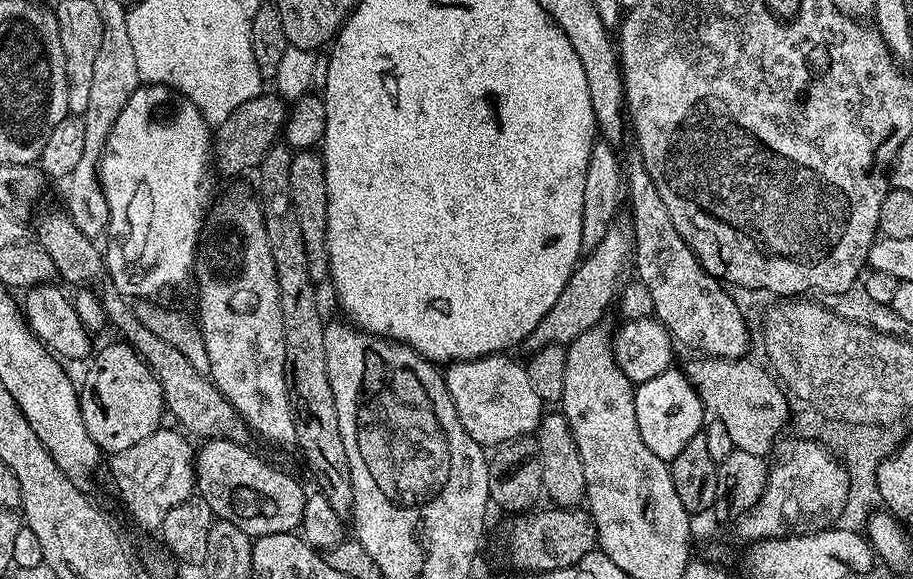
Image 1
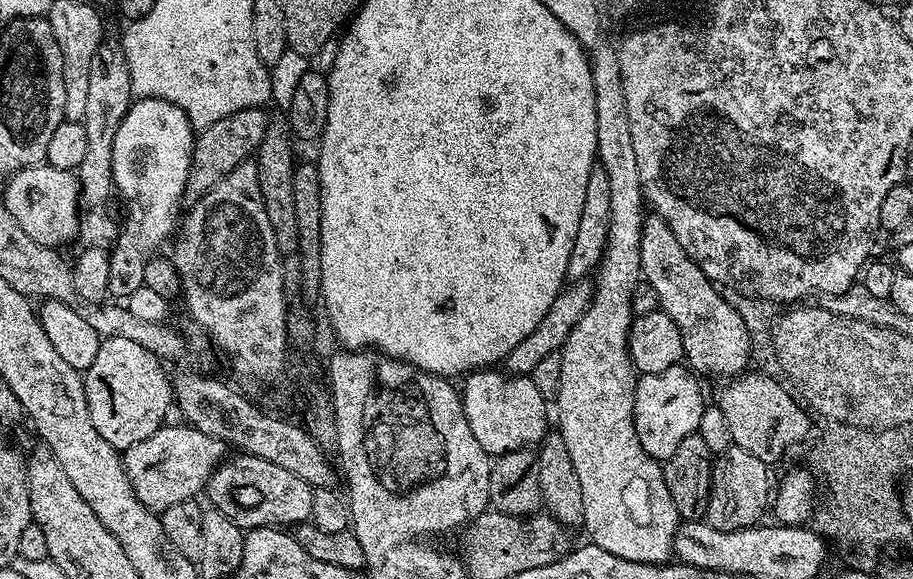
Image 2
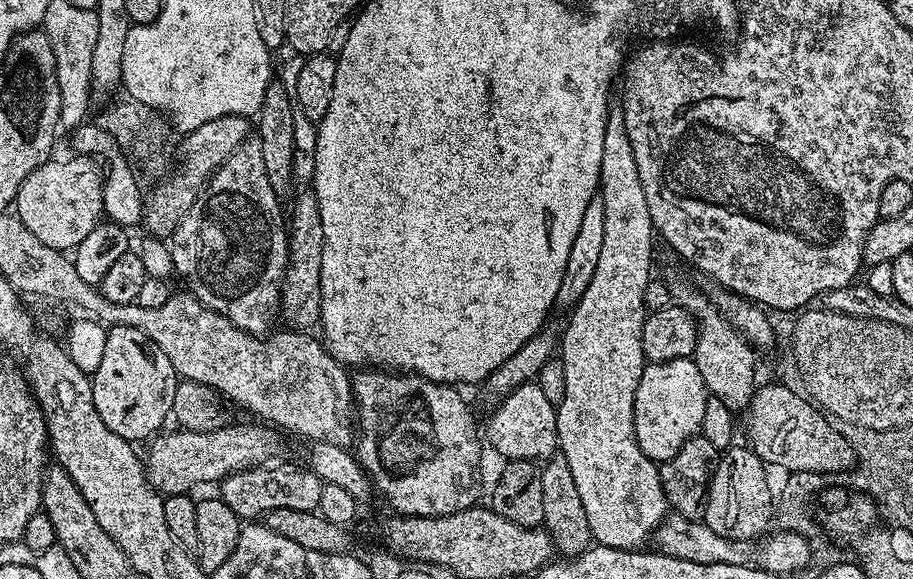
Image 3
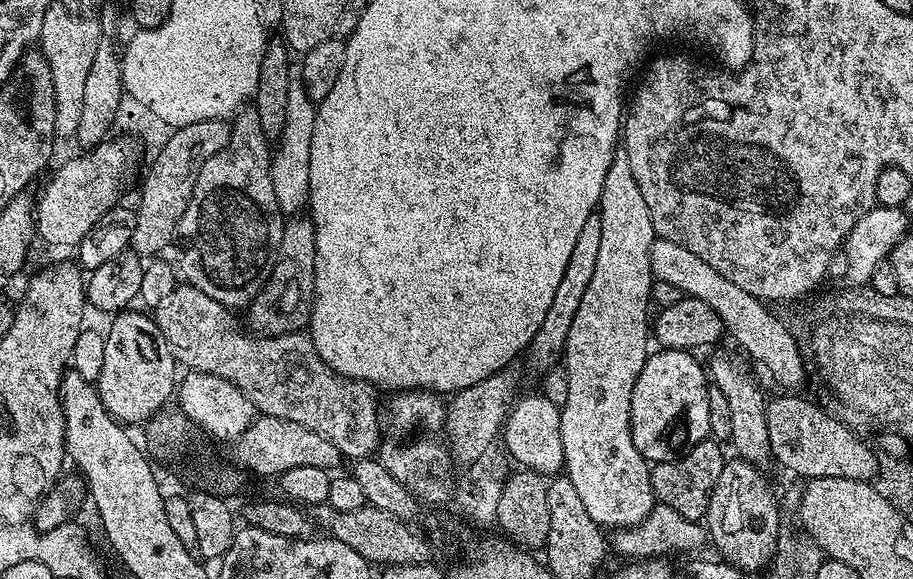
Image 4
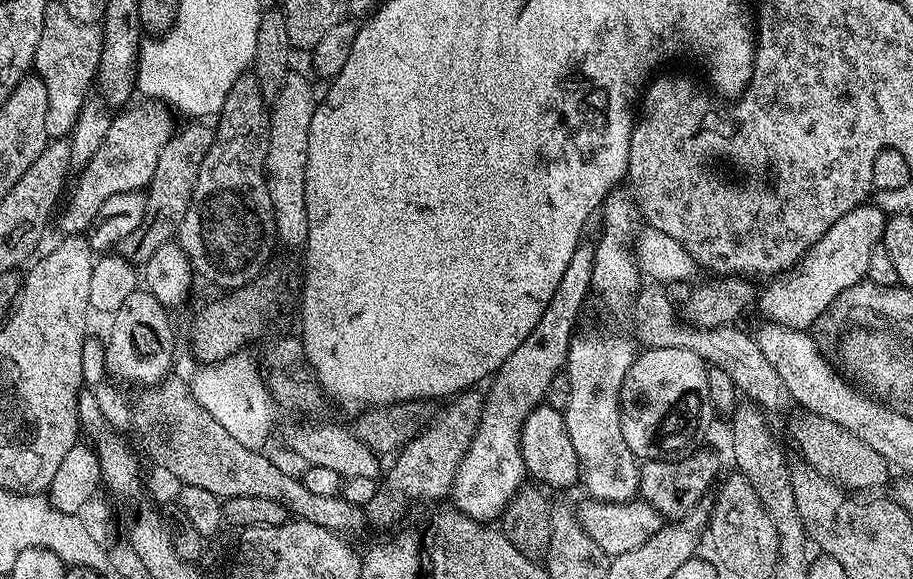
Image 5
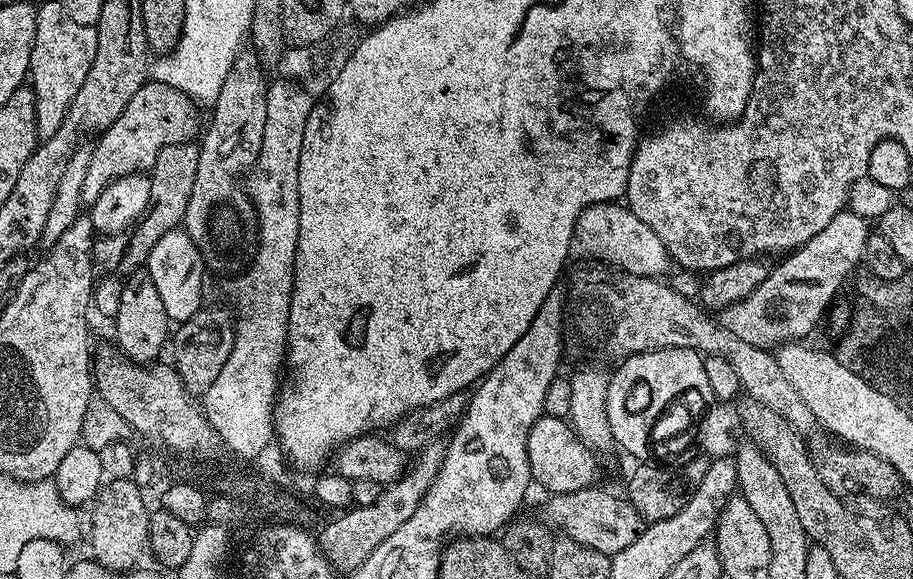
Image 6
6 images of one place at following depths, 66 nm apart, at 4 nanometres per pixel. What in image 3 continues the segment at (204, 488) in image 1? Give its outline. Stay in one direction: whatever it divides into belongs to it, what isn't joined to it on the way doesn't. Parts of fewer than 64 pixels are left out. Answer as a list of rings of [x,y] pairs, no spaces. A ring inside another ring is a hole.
[[[273,463],[271,466],[263,468],[248,468],[244,472],[235,472],[229,476],[225,476],[219,481],[218,492],[219,499],[226,502],[226,506],[230,506],[230,510],[234,510],[234,514],[240,517],[241,521],[252,522],[257,518],[263,518],[270,510],[302,510],[303,512],[314,512],[318,509],[318,498],[322,498],[323,480],[319,480],[307,466],[300,468],[296,464],[280,464]]]

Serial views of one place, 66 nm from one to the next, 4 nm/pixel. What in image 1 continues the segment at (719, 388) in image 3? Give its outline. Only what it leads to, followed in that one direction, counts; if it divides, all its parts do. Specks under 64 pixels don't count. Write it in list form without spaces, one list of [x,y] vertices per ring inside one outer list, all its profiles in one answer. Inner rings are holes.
[[[629,148],[622,156],[622,174],[626,179],[626,204],[632,207],[630,235],[634,245],[634,272],[636,268],[635,275],[650,292],[655,318],[668,328],[677,345],[685,344],[701,357],[717,360],[747,357],[750,325],[738,311],[731,291],[702,267],[682,234],[678,234],[650,178],[650,170],[646,170],[646,162],[642,162],[639,148]]]

